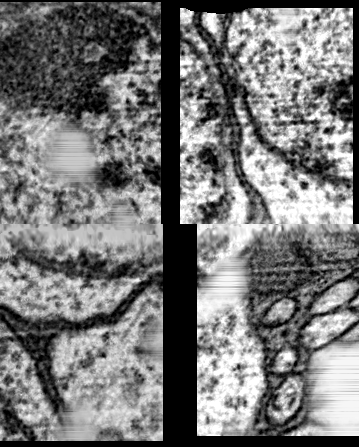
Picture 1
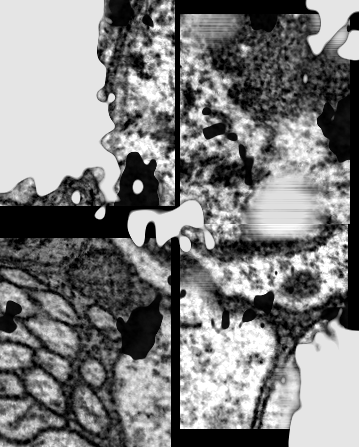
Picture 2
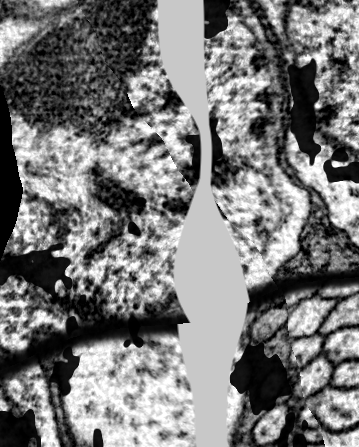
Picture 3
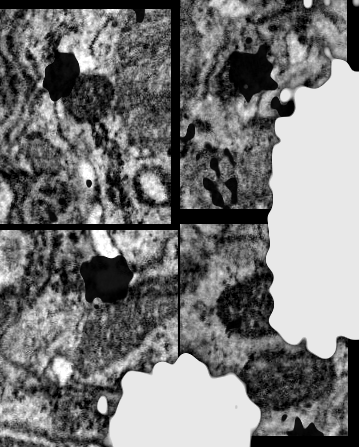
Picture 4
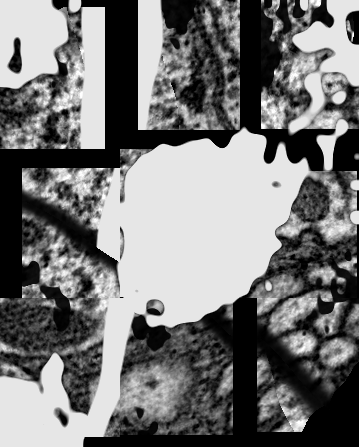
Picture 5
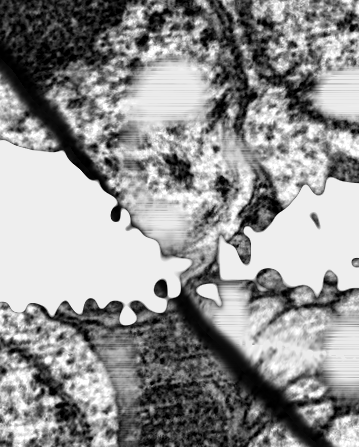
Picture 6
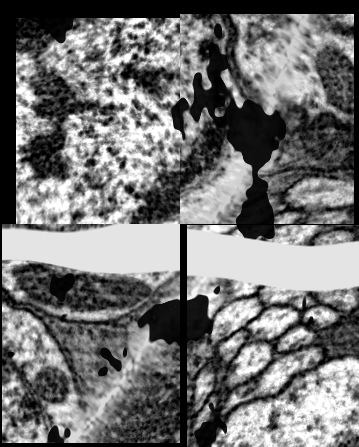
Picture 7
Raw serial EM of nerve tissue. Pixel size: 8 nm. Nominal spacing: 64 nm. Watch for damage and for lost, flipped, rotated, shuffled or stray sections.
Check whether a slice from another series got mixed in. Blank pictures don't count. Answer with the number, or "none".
4

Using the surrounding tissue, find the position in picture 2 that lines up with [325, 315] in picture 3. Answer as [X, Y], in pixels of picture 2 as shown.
[45, 338]

